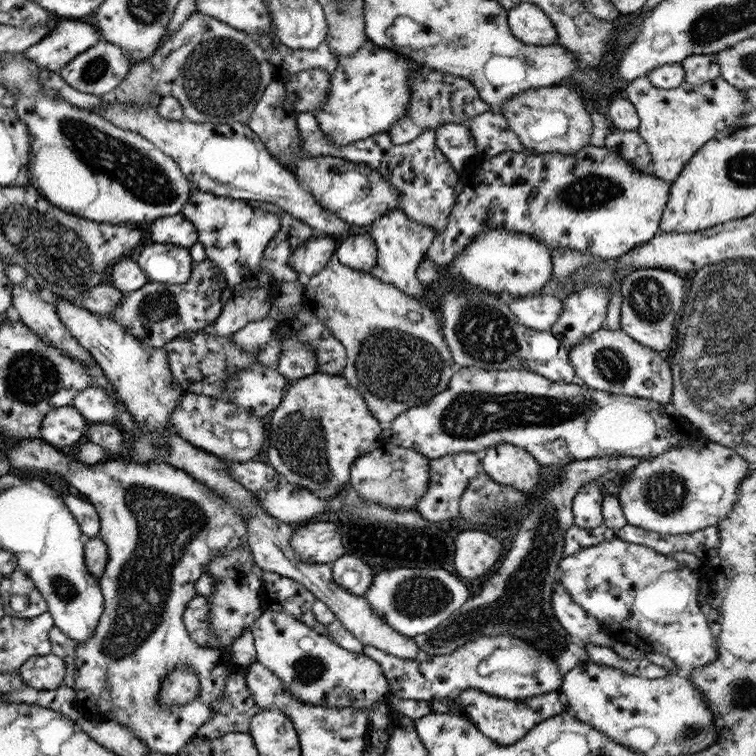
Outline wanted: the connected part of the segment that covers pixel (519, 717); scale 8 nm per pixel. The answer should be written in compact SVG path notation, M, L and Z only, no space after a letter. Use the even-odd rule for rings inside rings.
M467 688L456 692L454 696L462 714L483 737L500 746L509 746L518 742L532 727L539 722L566 712L563 703L559 701L559 691L552 690L536 695L523 701L503 699L485 694L480 689Z

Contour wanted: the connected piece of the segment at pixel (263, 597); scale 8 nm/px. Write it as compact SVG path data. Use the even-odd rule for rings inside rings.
M264 572L260 576L259 599L264 609L282 612L304 622L311 630L326 636L326 628L319 624L312 611L311 594L299 582L275 572Z

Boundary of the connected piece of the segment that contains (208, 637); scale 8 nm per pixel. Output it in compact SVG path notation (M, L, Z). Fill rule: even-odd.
M195 595L185 607L182 623L189 638L200 647L209 648L214 644L212 632L208 629L208 598Z

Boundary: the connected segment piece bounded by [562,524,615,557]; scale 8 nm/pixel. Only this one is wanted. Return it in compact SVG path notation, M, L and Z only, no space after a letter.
M601 524L595 528L579 528L570 526L563 537L562 556L573 554L582 548L611 540L615 537L615 531Z

